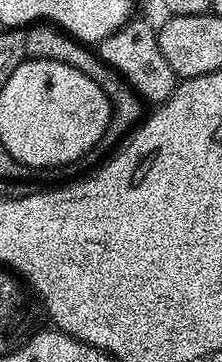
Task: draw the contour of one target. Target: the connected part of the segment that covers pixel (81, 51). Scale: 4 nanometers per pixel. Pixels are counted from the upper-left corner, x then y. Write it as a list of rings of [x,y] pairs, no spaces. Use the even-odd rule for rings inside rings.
[[[34,23],[24,30],[24,35],[25,52],[30,58],[38,57],[39,59],[51,59],[59,63],[67,63],[71,67],[83,71],[83,75],[87,75],[91,78],[107,95],[111,106],[111,116],[109,118],[109,126],[103,135],[103,139],[99,139],[99,143],[95,146],[92,153],[83,155],[78,161],[64,166],[63,169],[63,174],[65,173],[64,180],[66,182],[84,178],[86,174],[102,164],[102,162],[118,148],[122,138],[142,120],[143,112],[141,113],[141,108],[143,108],[143,102],[116,69],[111,68],[108,63],[102,61],[94,50],[92,53],[92,51],[89,50],[92,48],[90,48],[88,44],[78,41],[76,37],[69,36],[65,30],[58,29],[57,26],[52,23]]]

